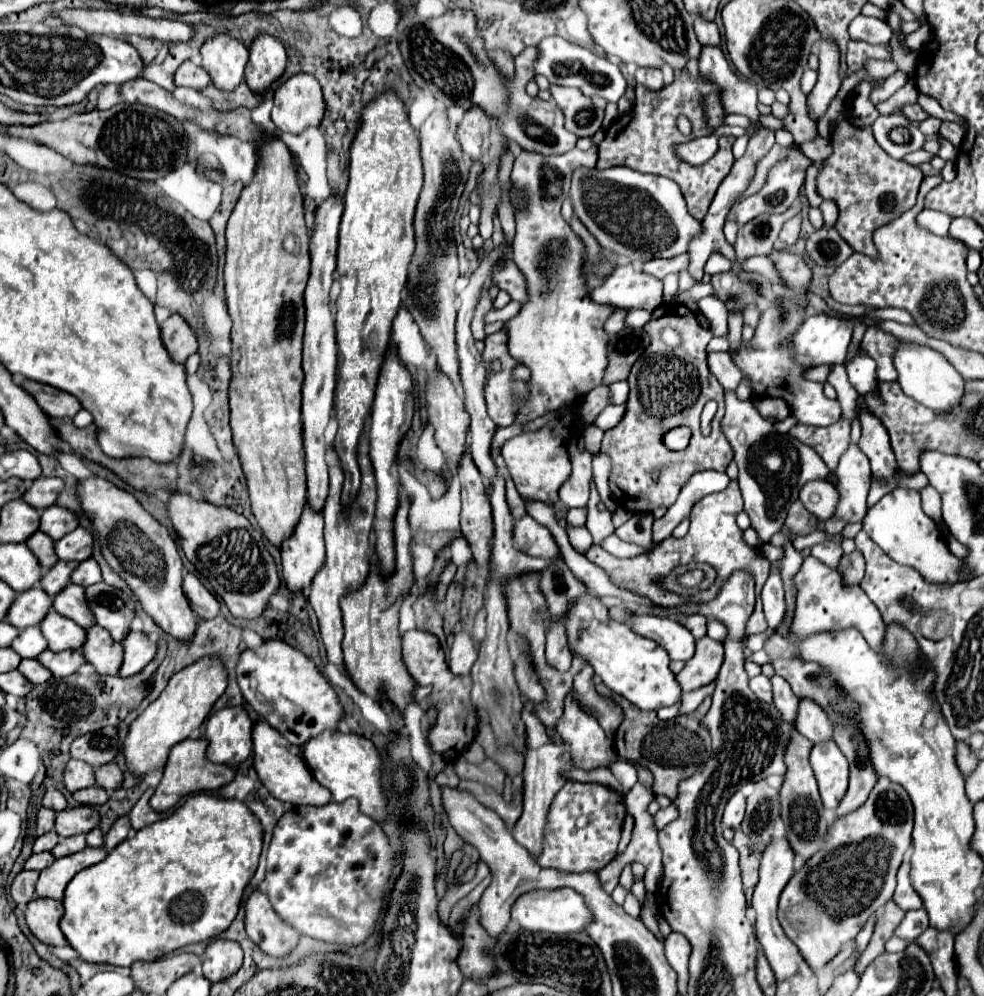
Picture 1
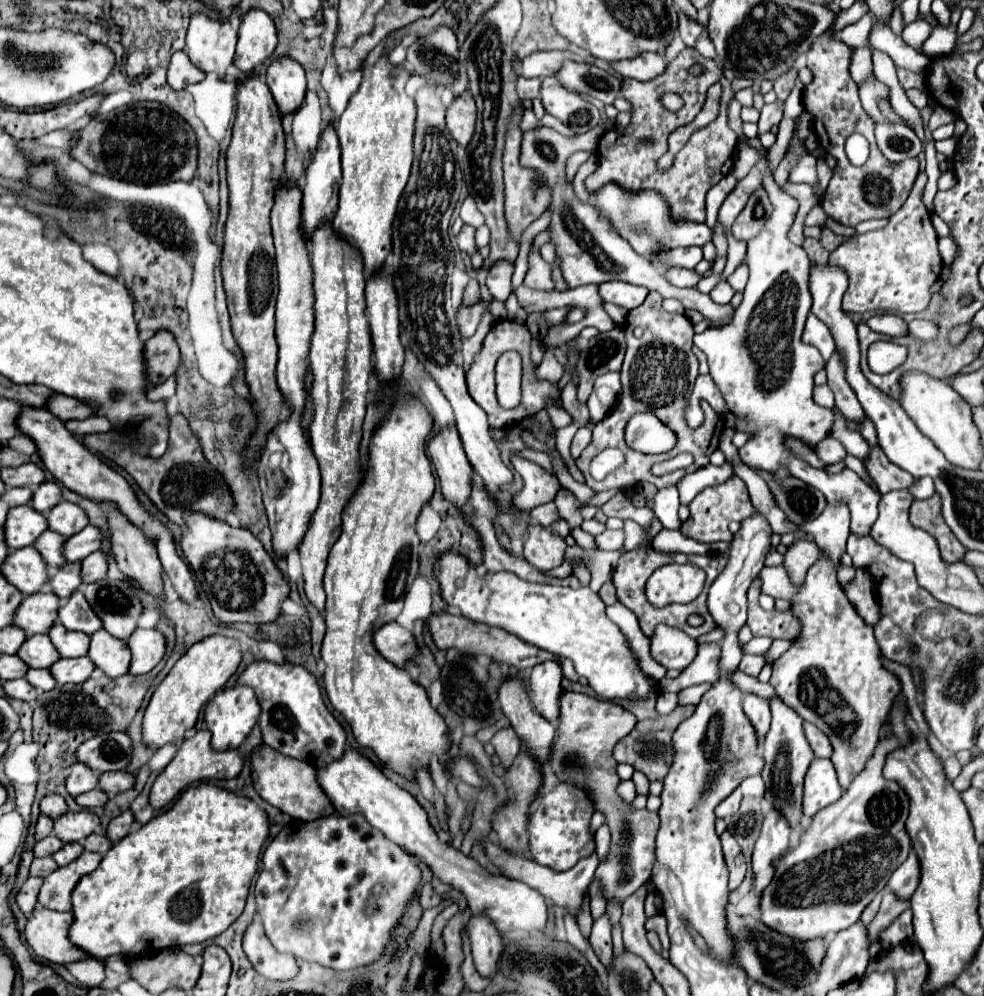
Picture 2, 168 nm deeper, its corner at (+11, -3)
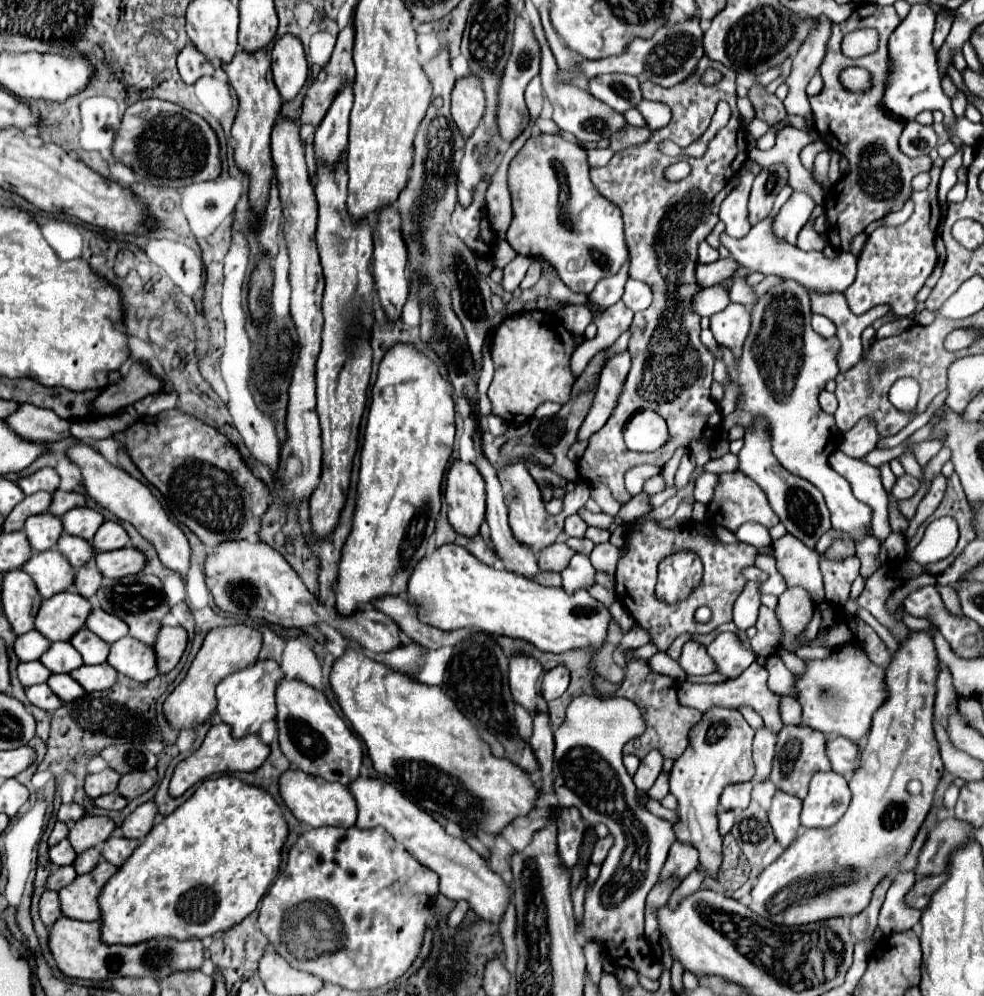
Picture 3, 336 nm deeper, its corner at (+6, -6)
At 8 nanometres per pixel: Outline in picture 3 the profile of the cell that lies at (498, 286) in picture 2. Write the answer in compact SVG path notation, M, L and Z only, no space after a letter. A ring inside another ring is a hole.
M517 255L505 269L503 269L503 289L505 291L515 291L519 287L519 283L523 281L527 267L529 267L531 259L525 255Z

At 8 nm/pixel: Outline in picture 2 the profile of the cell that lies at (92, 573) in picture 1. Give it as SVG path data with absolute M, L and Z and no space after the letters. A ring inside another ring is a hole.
M94 552L82 560L82 582L98 582L106 576L106 554Z

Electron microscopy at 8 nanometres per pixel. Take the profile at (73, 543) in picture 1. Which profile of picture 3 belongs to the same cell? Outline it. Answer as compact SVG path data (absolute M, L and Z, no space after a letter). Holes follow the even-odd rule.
M105 521L99 527L99 531L93 539L93 545L99 551L115 551L115 549L129 545L129 535L117 521Z

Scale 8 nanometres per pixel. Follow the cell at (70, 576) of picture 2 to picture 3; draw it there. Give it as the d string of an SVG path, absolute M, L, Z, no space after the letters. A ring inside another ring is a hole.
M89 561L87 565L83 565L77 575L75 575L75 589L77 593L81 593L83 597L93 597L97 593L97 589L101 587L101 581L103 581L103 575L101 571L97 569L95 561Z

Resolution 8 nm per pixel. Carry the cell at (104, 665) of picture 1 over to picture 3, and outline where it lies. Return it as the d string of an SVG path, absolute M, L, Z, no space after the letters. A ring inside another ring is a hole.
M123 637L121 641L115 641L111 645L107 661L119 673L135 681L151 681L159 675L153 645L145 645L133 637Z

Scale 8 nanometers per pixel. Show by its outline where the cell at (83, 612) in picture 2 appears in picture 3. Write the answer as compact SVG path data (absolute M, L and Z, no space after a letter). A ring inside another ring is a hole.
M95 609L89 615L89 621L87 621L85 627L91 629L95 635L99 635L107 643L115 643L115 641L119 641L121 637L125 637L129 633L129 627L125 625L125 621L105 613L103 609Z

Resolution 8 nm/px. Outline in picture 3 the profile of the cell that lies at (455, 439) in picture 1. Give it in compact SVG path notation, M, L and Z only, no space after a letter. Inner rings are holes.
M455 461L447 473L445 499L451 527L465 537L475 537L485 521L485 481L475 465Z

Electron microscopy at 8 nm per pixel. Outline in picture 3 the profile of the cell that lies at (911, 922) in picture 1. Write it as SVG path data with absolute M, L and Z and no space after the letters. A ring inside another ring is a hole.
M895 867L895 881L887 891L885 903L879 913L879 927L883 929L885 935L913 929L913 925L919 923L923 911L905 905L905 895L913 889L913 885L915 885L915 873L901 871L899 867Z

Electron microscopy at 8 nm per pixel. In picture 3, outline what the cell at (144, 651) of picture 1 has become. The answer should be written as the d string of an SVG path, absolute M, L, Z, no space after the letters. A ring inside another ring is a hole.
M163 627L155 641L157 669L159 673L169 673L185 653L187 631L183 627Z

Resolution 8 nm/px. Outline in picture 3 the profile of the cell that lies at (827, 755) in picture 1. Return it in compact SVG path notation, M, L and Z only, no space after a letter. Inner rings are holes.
M835 771L815 773L809 793L803 799L801 825L803 827L831 827L845 815L851 801L847 779Z

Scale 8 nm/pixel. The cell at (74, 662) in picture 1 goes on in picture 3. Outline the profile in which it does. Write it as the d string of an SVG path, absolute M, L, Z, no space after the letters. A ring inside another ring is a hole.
M101 663L101 665L83 665L83 669L75 669L71 673L71 677L75 677L75 681L79 685L83 685L85 691L103 691L103 689L111 689L117 681L117 671L109 665L109 663Z

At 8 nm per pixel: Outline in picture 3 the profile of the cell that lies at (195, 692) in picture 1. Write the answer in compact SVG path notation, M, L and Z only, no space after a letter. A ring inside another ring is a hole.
M227 625L227 627L215 627L207 633L203 647L199 649L195 661L191 663L185 679L173 689L173 693L167 697L163 711L167 721L175 729L189 729L195 723L205 723L205 719L215 711L215 687L219 681L223 681L229 673L235 673L237 669L249 667L253 661L257 661L257 655L261 651L263 637L257 629L247 625Z

